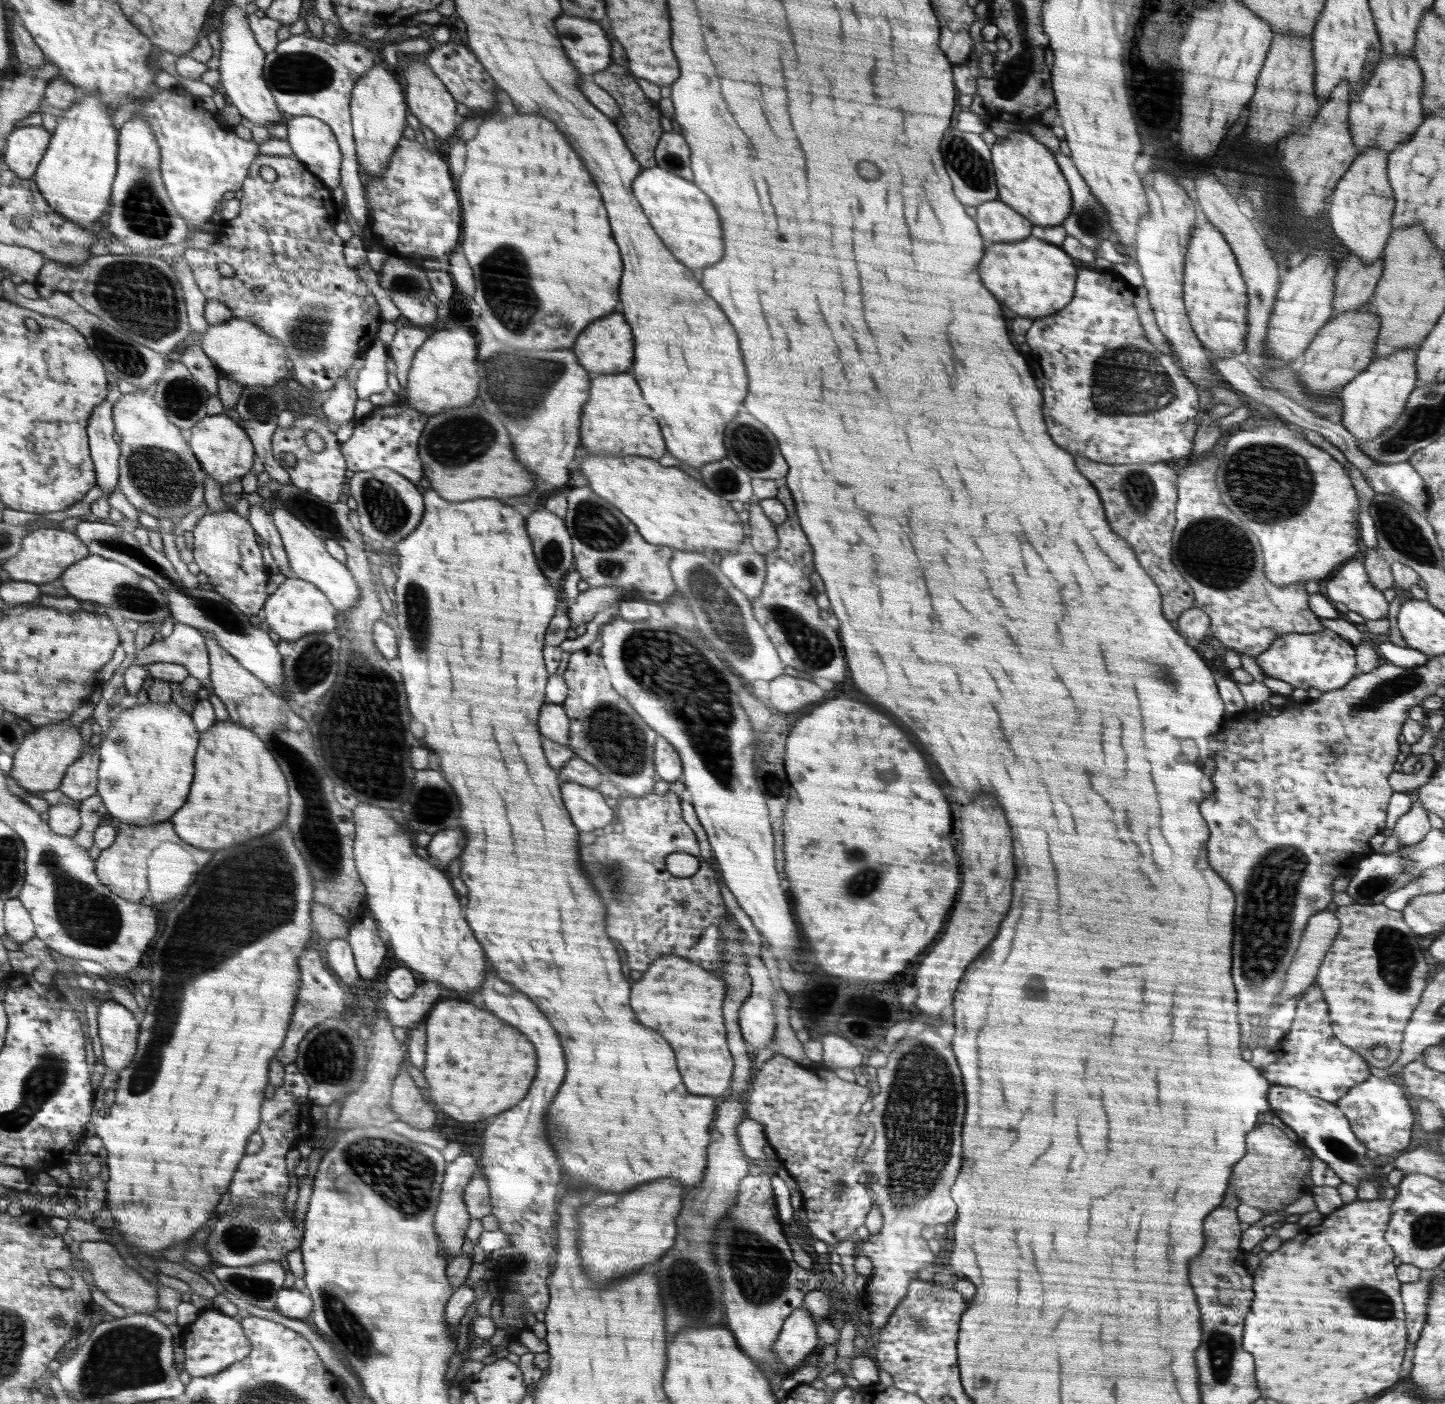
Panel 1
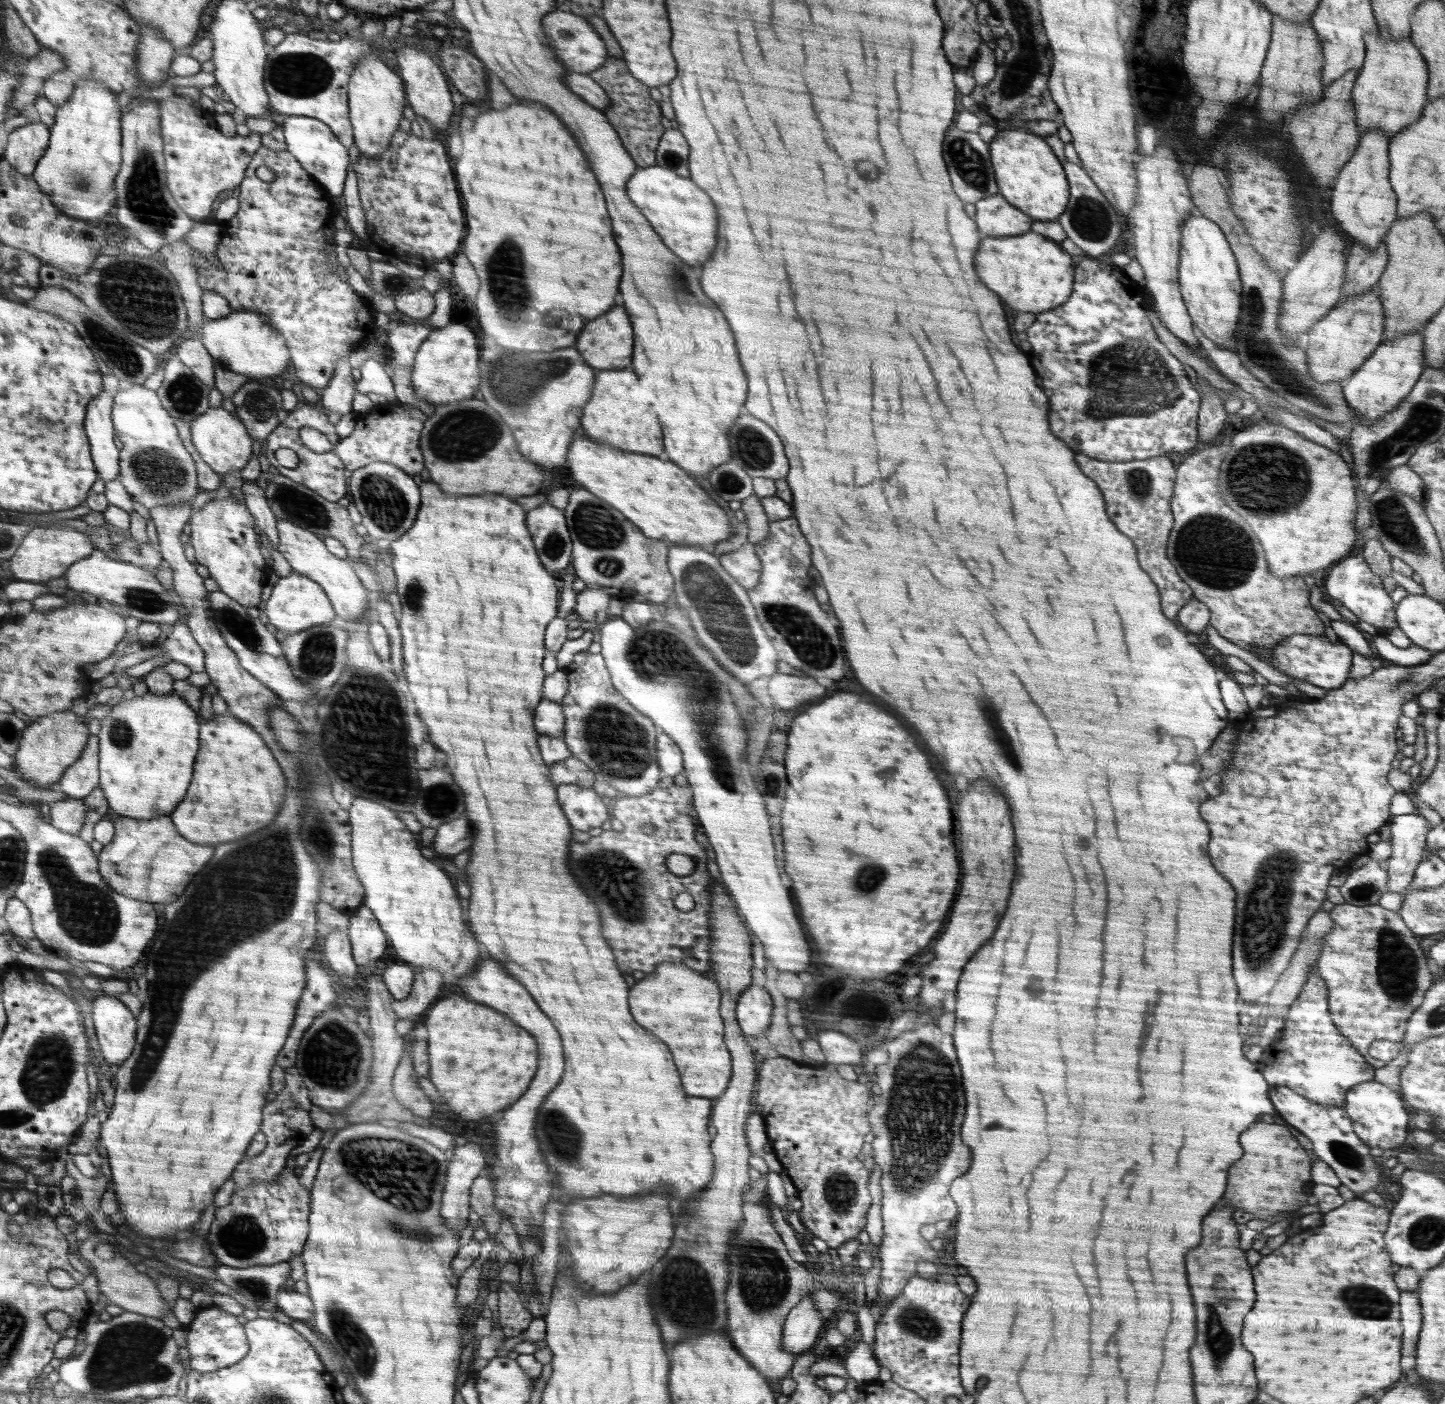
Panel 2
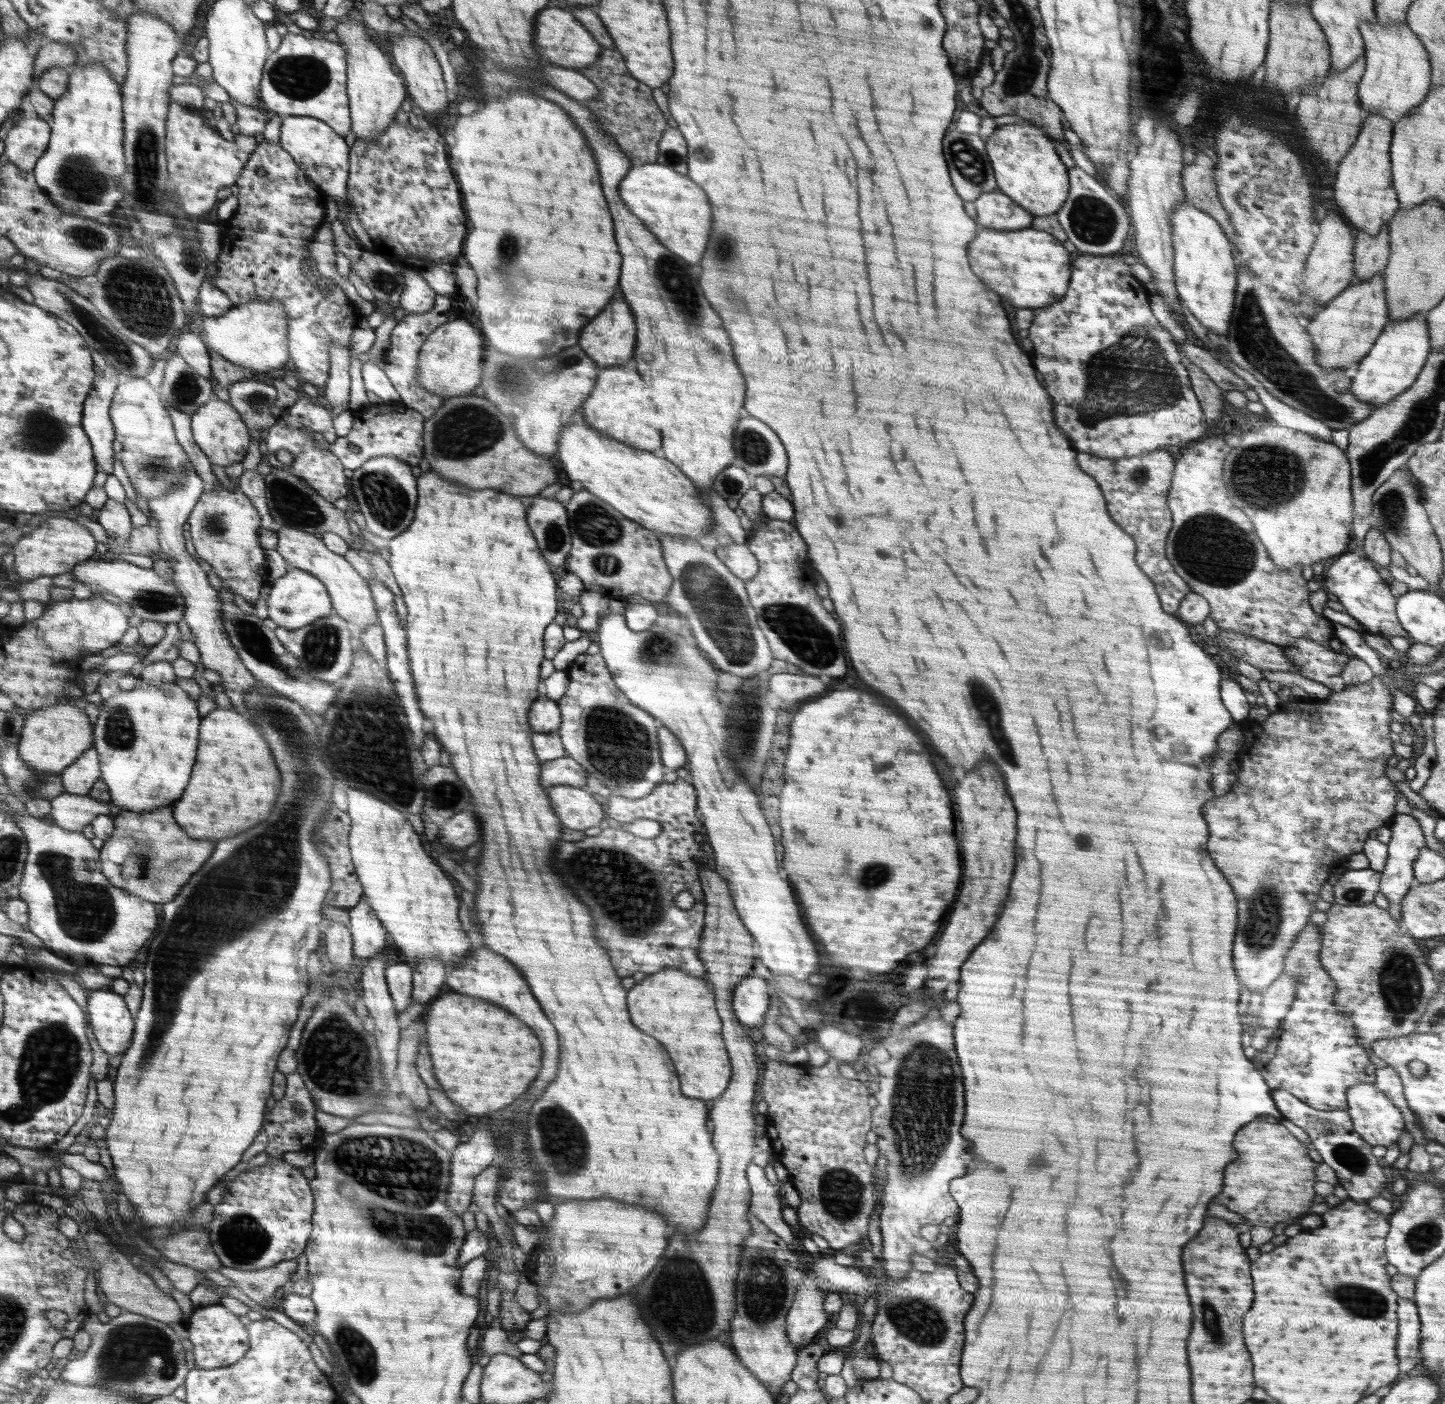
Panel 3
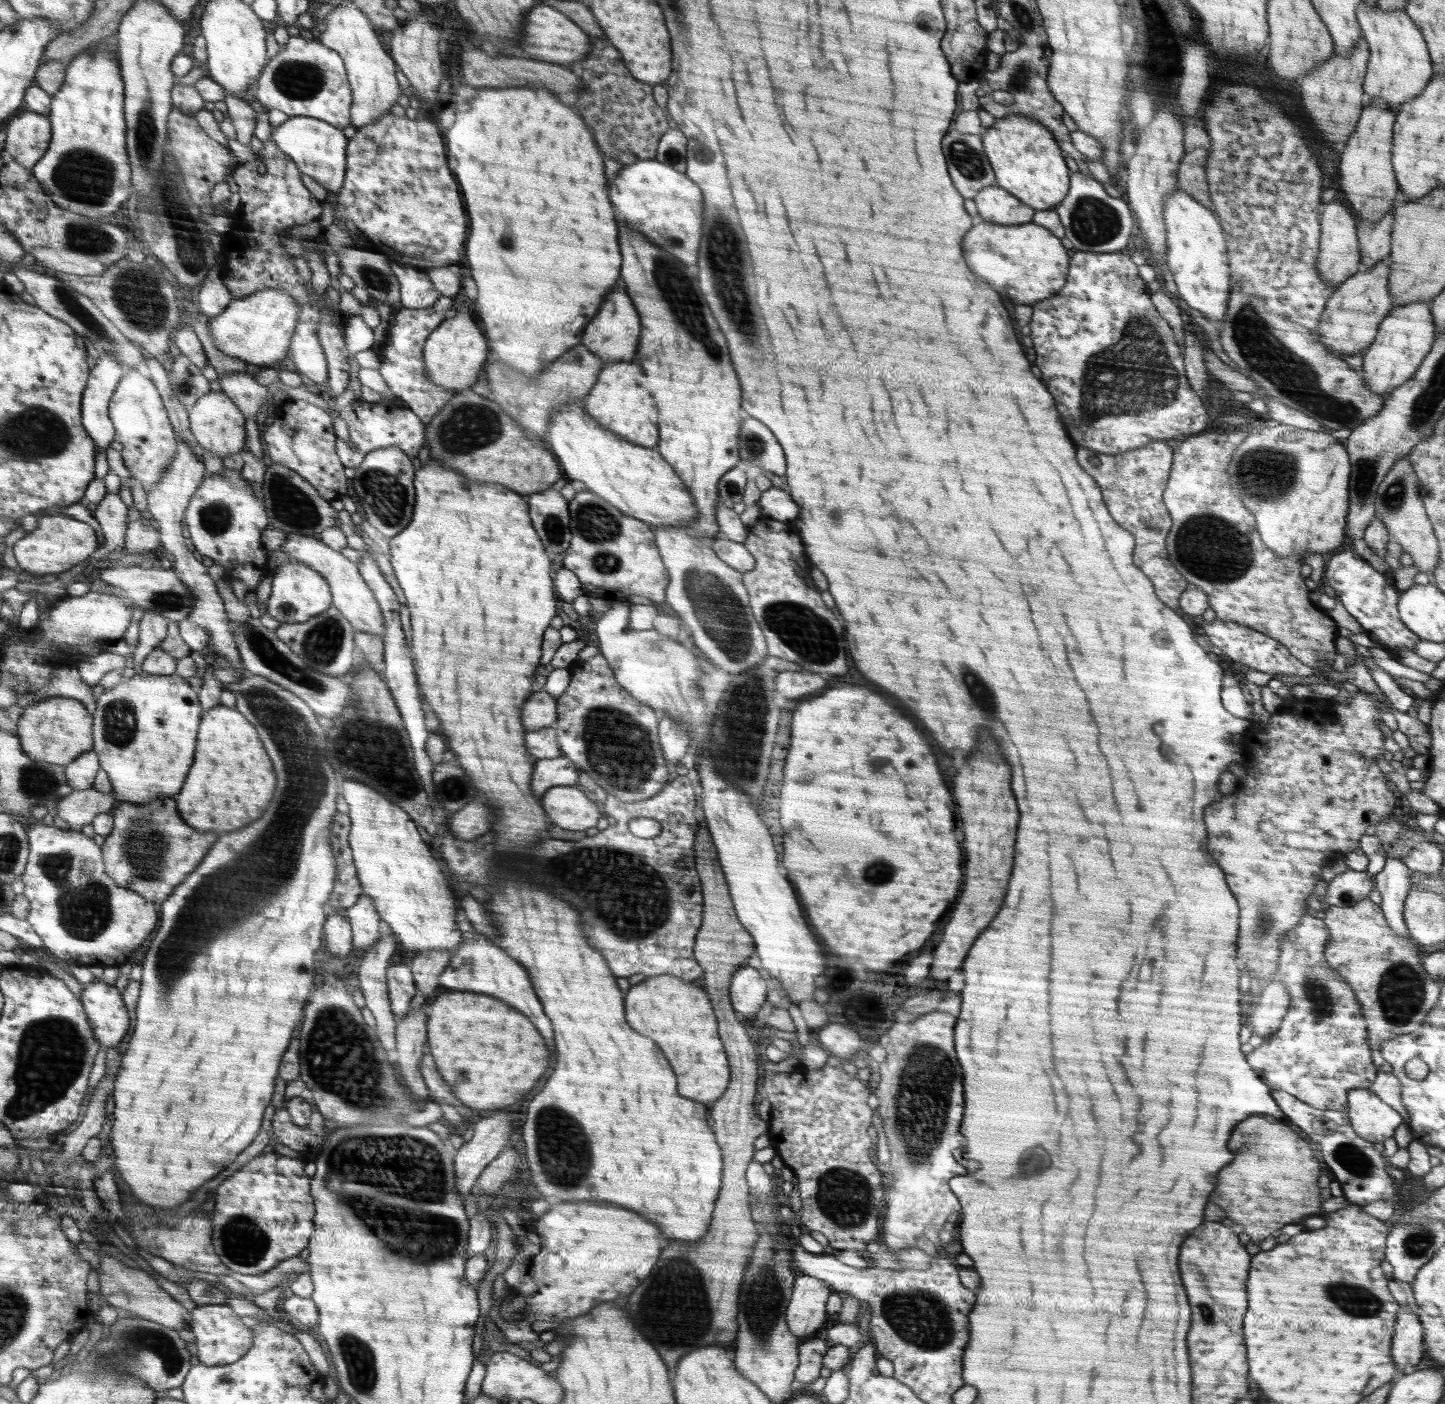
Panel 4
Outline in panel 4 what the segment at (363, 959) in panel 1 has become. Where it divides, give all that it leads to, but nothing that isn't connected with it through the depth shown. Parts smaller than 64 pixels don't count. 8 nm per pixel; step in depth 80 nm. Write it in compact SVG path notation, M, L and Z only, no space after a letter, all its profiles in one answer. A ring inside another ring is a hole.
M369 896L359 897L359 900L345 909L348 923L351 924L352 944L355 950L368 950L373 948L381 937L378 924L380 918Z

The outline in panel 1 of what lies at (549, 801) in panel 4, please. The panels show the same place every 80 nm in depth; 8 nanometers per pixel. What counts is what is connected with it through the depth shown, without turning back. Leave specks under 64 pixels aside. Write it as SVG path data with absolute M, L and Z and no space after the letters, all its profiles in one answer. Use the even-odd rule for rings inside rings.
M566 782L564 802L568 802L568 810L572 810L572 818L576 818L576 826L580 826L578 829L584 832L604 828L614 820L612 808L606 804L604 796L598 792L598 789L581 786L576 782Z

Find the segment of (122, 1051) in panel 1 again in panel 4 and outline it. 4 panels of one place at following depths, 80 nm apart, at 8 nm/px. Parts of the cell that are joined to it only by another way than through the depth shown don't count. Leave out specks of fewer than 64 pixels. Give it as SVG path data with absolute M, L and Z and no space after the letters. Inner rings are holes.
M97 980L84 985L80 1000L87 1009L99 1043L105 1050L117 1048L128 1032L130 1020L120 992L111 983Z

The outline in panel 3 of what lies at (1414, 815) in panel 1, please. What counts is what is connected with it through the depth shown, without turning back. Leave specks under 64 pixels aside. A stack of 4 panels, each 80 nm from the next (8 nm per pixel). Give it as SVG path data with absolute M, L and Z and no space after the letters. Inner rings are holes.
M1396 814L1389 823L1389 829L1391 830L1391 840L1387 845L1388 857L1384 868L1381 870L1380 892L1389 900L1389 907L1386 908L1386 912L1388 912L1398 924L1401 924L1402 911L1400 903L1415 882L1415 875L1413 874L1414 861L1418 859L1420 850L1427 845L1424 839L1424 832L1418 820L1411 815Z

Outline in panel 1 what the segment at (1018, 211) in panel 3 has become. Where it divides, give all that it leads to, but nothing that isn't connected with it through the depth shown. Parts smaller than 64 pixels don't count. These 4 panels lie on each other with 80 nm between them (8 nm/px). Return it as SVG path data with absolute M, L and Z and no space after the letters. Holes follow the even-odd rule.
M1000 199L977 206L976 222L986 246L990 242L1018 242L1031 236L1033 224Z

